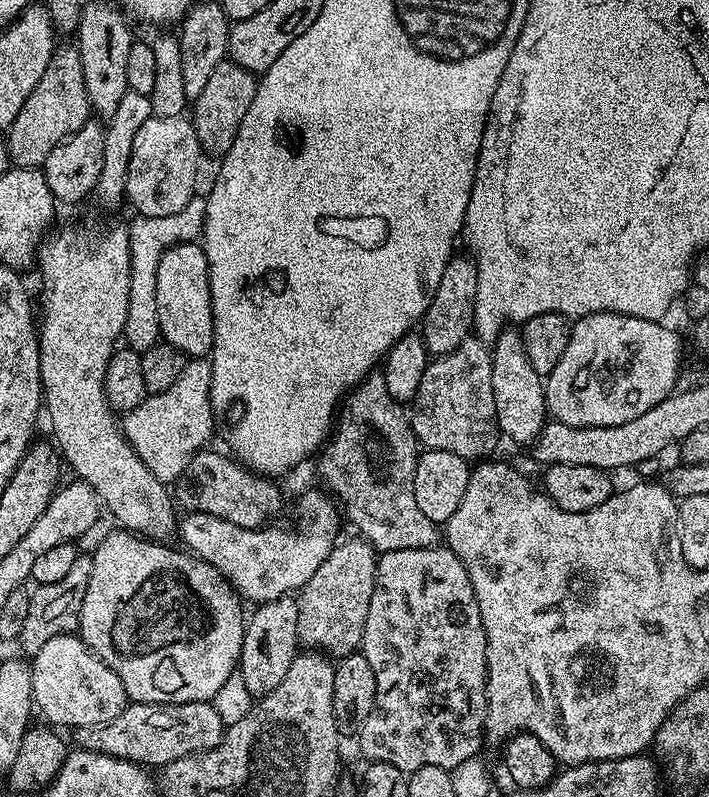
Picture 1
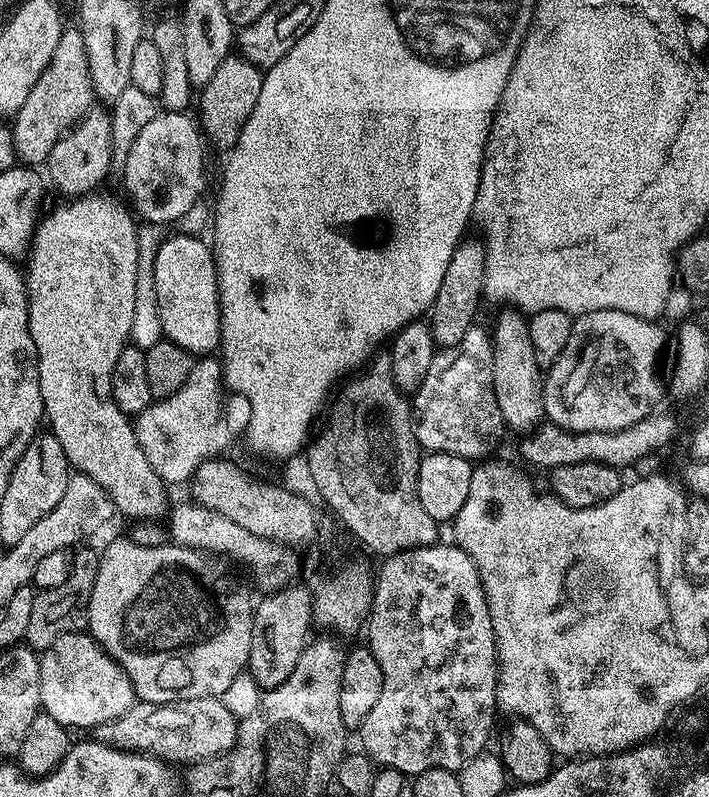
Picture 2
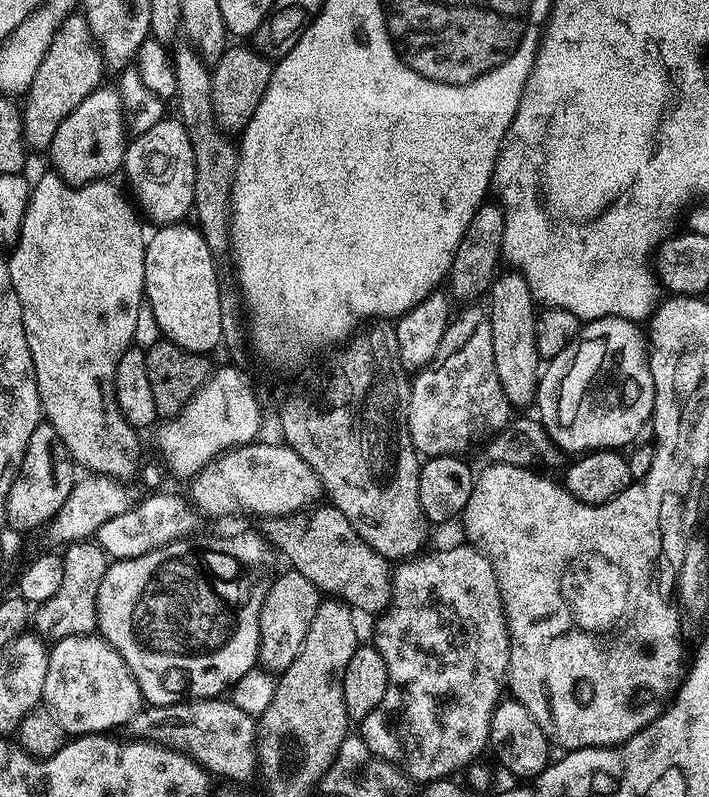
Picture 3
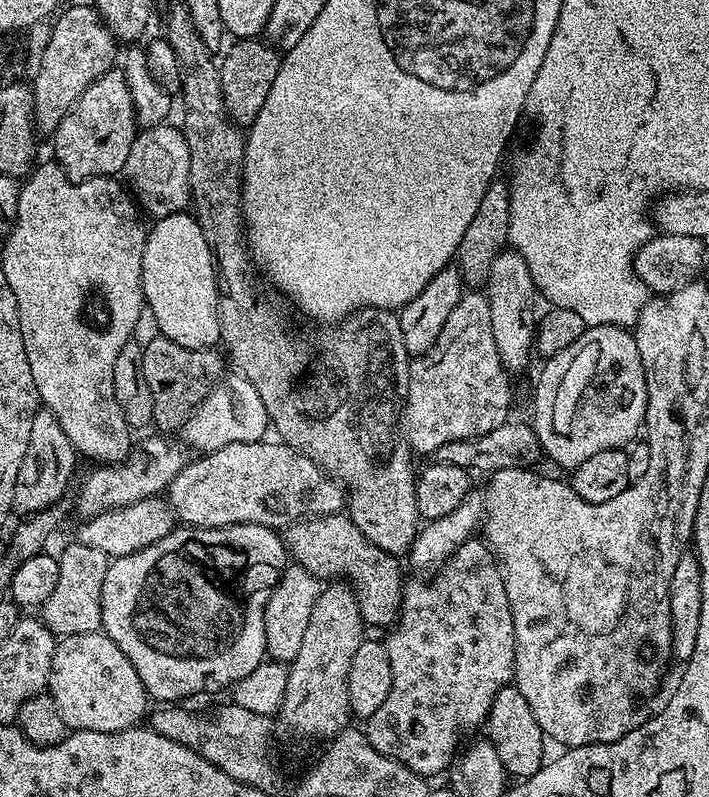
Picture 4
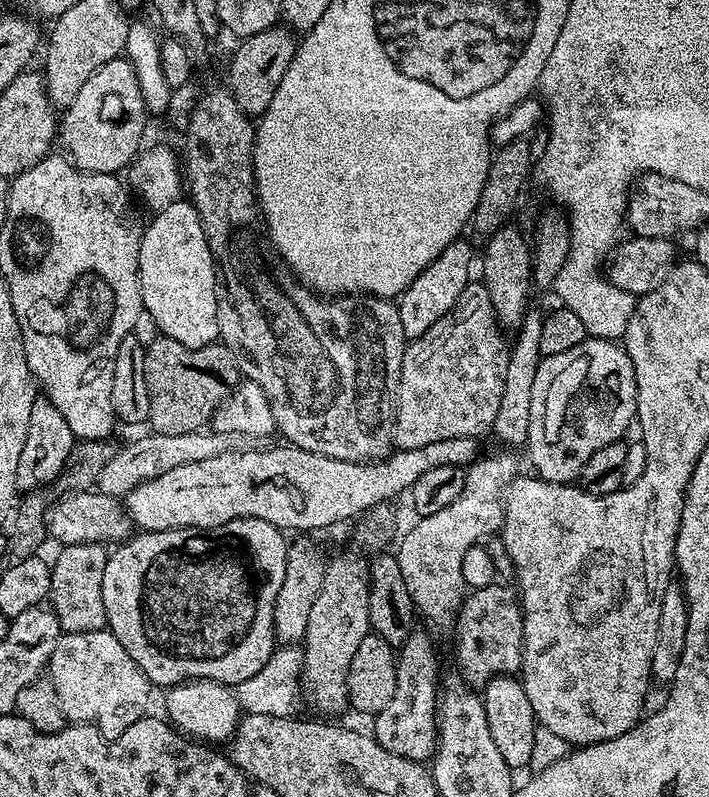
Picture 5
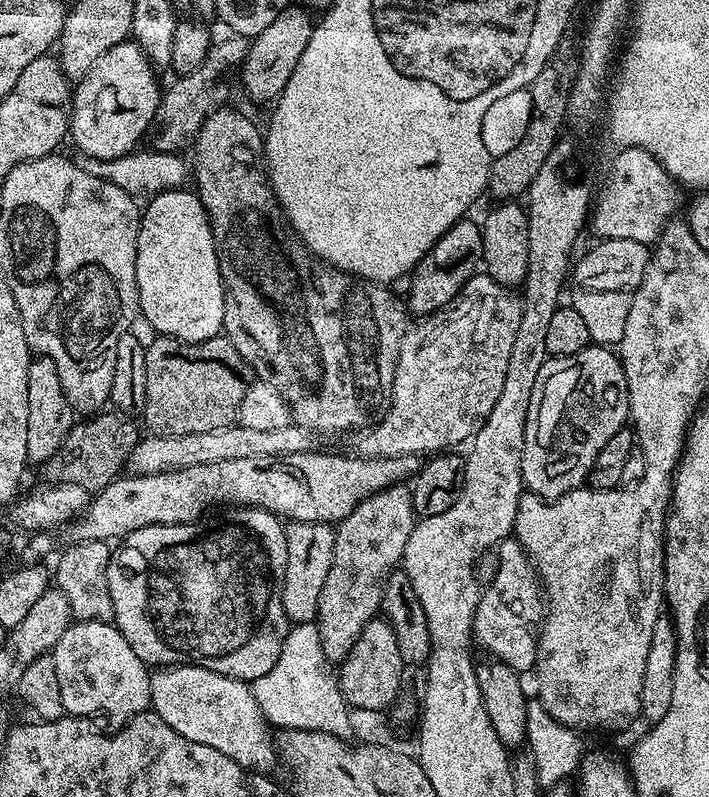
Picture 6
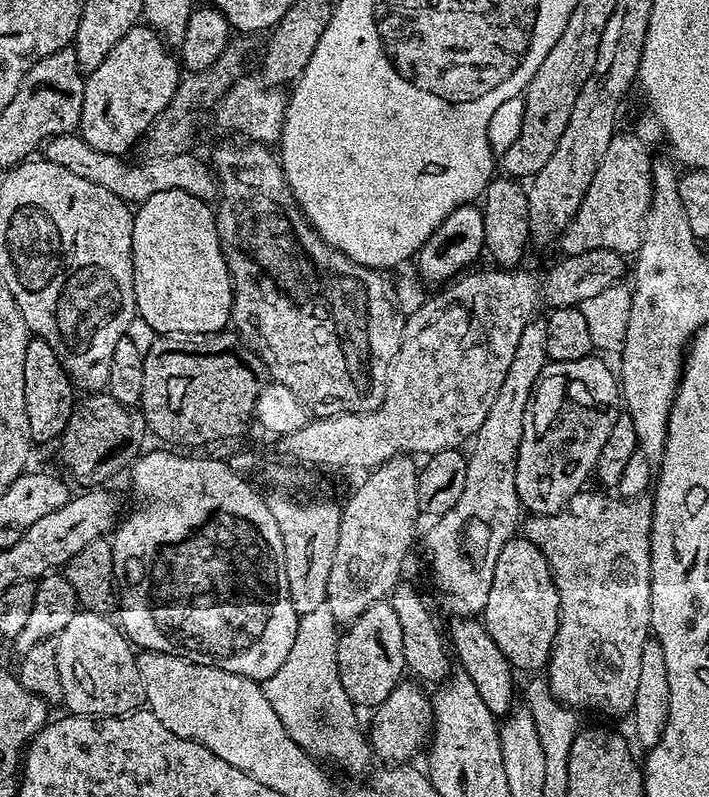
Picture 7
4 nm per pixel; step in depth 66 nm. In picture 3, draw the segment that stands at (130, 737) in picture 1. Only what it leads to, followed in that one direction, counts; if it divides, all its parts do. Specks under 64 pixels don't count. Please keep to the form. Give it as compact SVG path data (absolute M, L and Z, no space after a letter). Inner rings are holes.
M209 698L207 700L190 700L178 704L154 704L151 706L141 707L138 714L134 714L134 718L130 718L130 722L126 726L126 732L129 737L137 740L147 740L153 744L161 744L163 748L173 748L176 752L186 754L191 760L196 760L203 766L205 772L211 774L213 777L226 776L230 780L248 780L257 773L256 763L256 725L257 721L245 710L240 710L238 706L232 704L231 699L228 698Z

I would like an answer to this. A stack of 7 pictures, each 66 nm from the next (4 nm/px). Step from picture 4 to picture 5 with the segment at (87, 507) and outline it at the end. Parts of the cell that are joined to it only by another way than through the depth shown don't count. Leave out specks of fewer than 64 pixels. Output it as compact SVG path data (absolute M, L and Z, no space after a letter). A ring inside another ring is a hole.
M201 430L190 434L152 432L147 435L130 441L125 448L117 447L113 451L110 462L106 462L102 474L98 474L95 487L99 492L107 496L123 498L130 490L134 490L134 486L142 486L142 482L158 478L160 474L166 474L166 470L174 470L174 466L186 466L186 462L203 462L205 458L214 458L229 450L243 449L246 444L245 437L215 430Z

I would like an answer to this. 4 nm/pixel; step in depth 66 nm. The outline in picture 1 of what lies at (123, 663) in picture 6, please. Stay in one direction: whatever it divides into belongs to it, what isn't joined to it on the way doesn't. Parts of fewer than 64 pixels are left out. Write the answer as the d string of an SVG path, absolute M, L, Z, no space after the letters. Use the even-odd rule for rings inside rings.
M69 634L50 638L46 646L42 646L42 650L38 650L38 654L31 657L30 667L32 670L32 698L39 715L41 712L49 720L45 720L49 725L59 726L61 729L76 728L75 730L96 728L100 724L118 718L125 704L129 703L126 690L122 686L122 678L118 678L118 674L114 674L114 670L110 670L106 662L102 662L94 655L79 635Z

